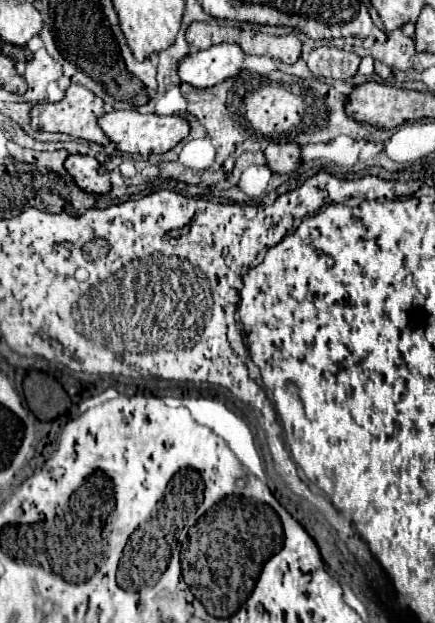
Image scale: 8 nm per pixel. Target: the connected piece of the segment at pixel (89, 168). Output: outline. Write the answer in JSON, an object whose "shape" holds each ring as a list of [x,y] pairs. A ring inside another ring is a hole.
{"shape":[[[69,155],[65,169],[75,179],[75,183],[93,195],[105,195],[111,189],[107,169],[93,157],[87,155]]]}

